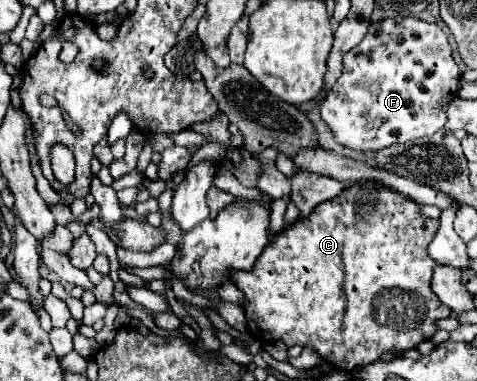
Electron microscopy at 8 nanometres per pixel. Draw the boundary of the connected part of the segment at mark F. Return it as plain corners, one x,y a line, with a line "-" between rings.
387,17
369,25
363,41
343,57
343,75
321,103
321,117
331,127
335,139
357,151
379,151
393,143
405,143
419,137
429,137
439,131
447,117
445,109
459,91
459,67
453,61
453,51
447,35
437,23
427,23
417,17

